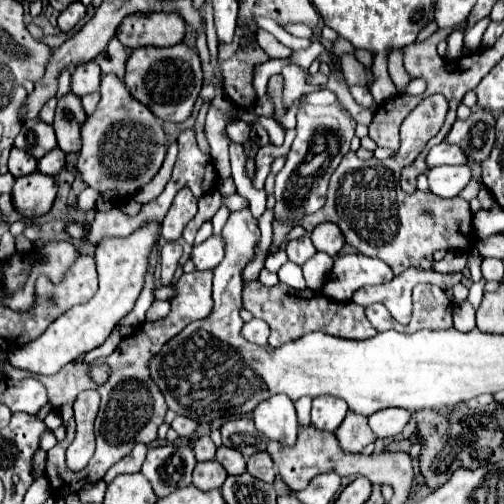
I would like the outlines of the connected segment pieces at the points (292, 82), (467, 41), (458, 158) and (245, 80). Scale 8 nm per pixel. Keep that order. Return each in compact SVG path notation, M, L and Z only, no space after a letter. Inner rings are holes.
M289 65L281 71L281 75L285 77L285 91L283 91L283 103L285 103L285 109L291 107L291 103L311 92L316 92L321 89L320 85L311 85L307 83L307 77L297 65Z
M485 17L481 21L478 21L473 27L467 29L464 37L464 46L469 51L477 51L480 48L482 35L490 21L490 17Z
M441 143L437 147L433 147L427 155L427 167L439 167L439 165L461 165L461 163L467 163L465 155L461 149L457 149L455 145L449 145L449 143Z
M237 27L233 43L219 45L219 63L225 77L225 91L231 97L231 101L239 107L251 107L257 101L253 83L251 83L253 67L259 63L265 63L269 57L259 45L253 45L241 51L237 47L239 37L241 37L241 29Z

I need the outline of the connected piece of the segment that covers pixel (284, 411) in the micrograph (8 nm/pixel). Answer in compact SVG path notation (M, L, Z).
M273 395L267 401L261 401L253 409L255 427L269 439L283 445L293 445L297 441L299 421L295 405L285 395Z

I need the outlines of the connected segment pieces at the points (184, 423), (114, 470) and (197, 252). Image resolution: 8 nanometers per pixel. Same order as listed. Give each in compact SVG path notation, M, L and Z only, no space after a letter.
M175 417L171 427L179 433L179 437L191 437L197 429L197 423L193 419L187 419L187 417Z
M135 445L135 449L127 455L127 457L123 457L121 461L117 461L107 473L105 473L105 477L103 477L103 481L105 483L111 483L117 475L121 475L121 473L137 473L137 471L141 471L141 465L143 465L143 461L145 461L145 453L147 453L147 447L145 445Z
M211 235L201 245L193 247L191 259L197 269L215 269L215 265L223 259L225 253L225 241L221 241L221 235Z

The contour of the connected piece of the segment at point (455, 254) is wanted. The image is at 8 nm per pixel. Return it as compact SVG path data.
M449 251L441 261L435 261L433 269L439 273L455 273L467 267L467 253L463 251Z

